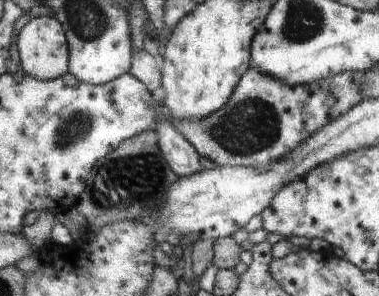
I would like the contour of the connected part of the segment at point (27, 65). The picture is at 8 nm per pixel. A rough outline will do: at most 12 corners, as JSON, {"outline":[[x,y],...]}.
{"outline":[[33,18],[18,35],[23,73],[56,80],[71,69],[59,18]]}

